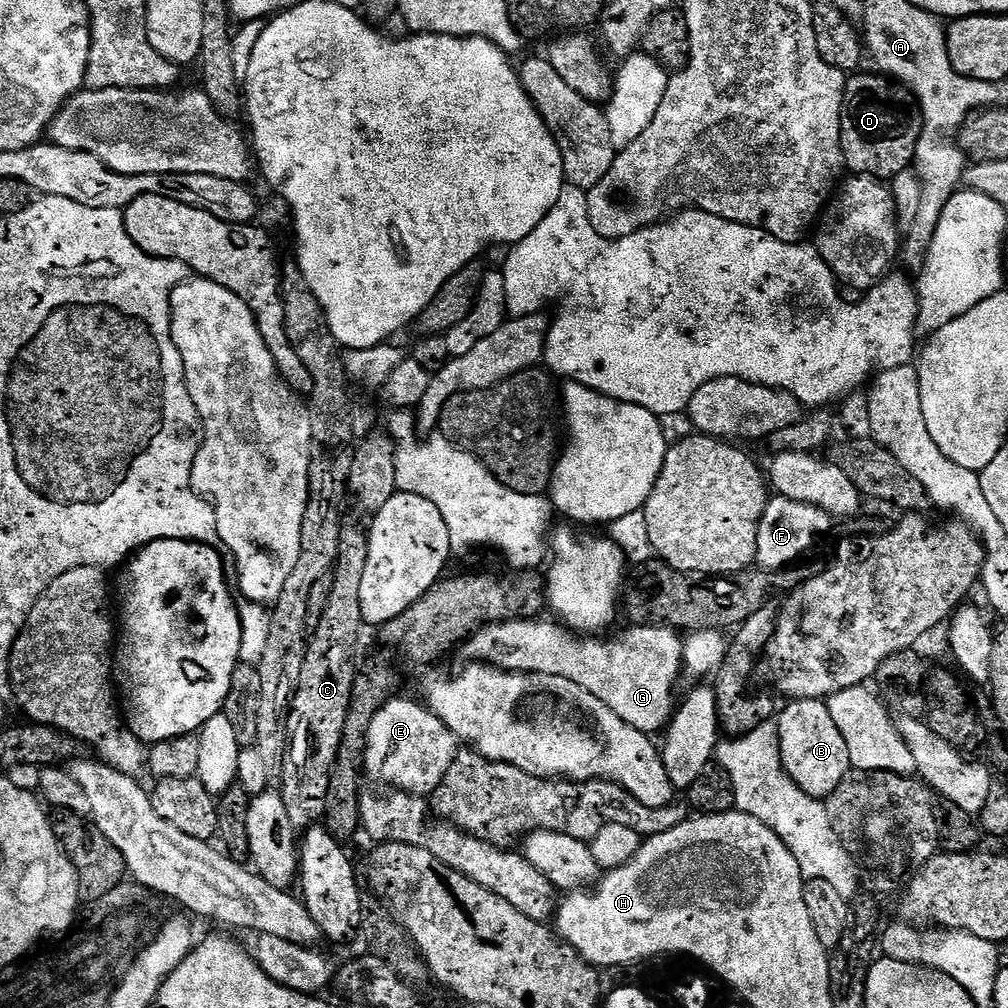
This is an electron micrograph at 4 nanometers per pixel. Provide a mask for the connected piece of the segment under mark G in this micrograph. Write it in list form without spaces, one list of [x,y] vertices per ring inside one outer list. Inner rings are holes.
[[[521,618],[488,624],[468,637],[463,645],[472,662],[487,662],[505,672],[554,674],[578,682],[594,698],[606,702],[622,722],[634,730],[656,734],[673,717],[672,691],[684,668],[684,640],[679,631],[659,626],[628,626],[613,640],[577,634],[551,619]]]

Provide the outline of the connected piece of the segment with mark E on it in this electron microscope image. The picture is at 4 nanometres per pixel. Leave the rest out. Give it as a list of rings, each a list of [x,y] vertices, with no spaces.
[[[397,698],[386,702],[374,714],[374,722],[370,722],[364,770],[384,784],[380,786],[428,798],[446,778],[446,770],[450,770],[457,751],[456,735],[433,712],[412,700]]]

